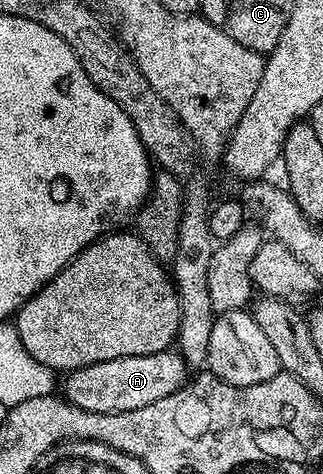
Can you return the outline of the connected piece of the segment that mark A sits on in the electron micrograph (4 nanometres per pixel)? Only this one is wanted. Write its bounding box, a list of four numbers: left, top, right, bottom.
[62,349,188,413]

